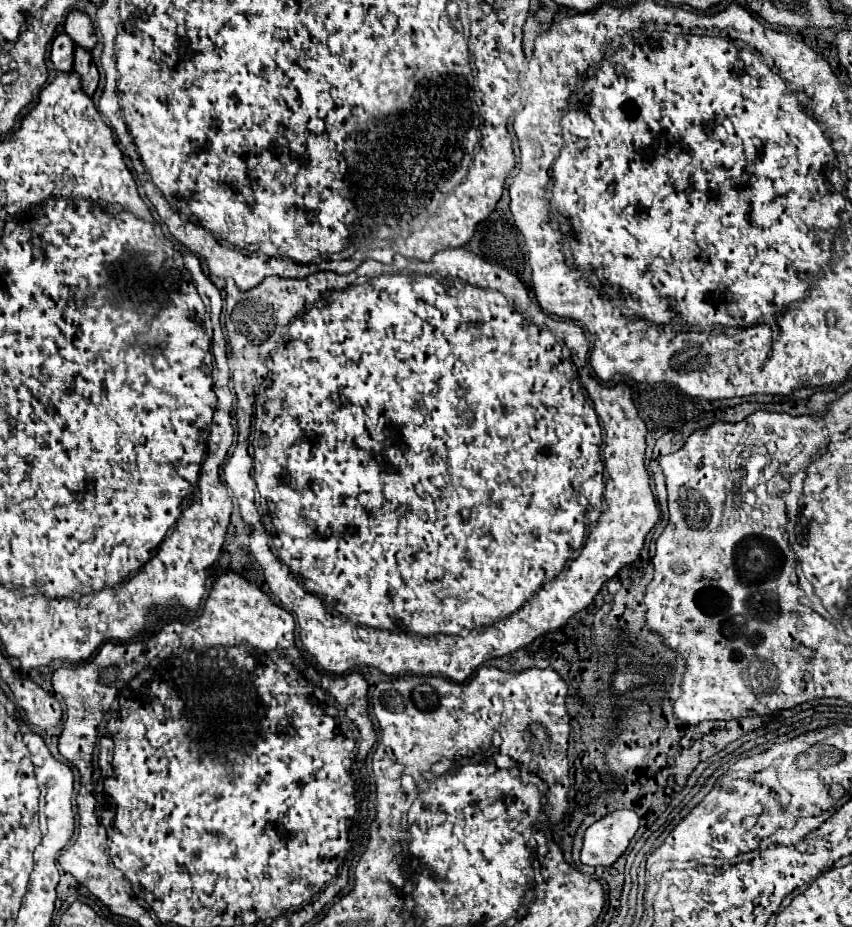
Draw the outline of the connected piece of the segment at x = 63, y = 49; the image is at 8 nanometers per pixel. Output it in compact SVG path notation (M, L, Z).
M59 34L53 40L53 50L51 50L51 62L57 72L71 72L73 70L73 42L67 34Z

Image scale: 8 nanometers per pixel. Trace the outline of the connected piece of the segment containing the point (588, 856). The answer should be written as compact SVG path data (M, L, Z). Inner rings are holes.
M615 810L585 832L581 862L589 866L611 866L629 846L639 828L639 816L633 810Z

